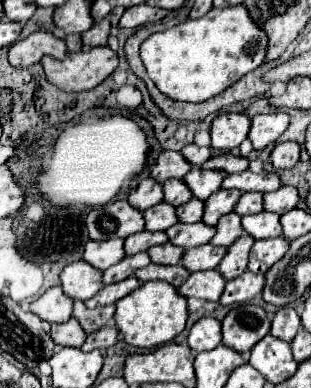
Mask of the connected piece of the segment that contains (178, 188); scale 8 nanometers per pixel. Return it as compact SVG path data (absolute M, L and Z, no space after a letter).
M169 180L167 184L163 184L163 194L163 200L171 206L181 206L193 198L187 184L183 184L181 180Z

